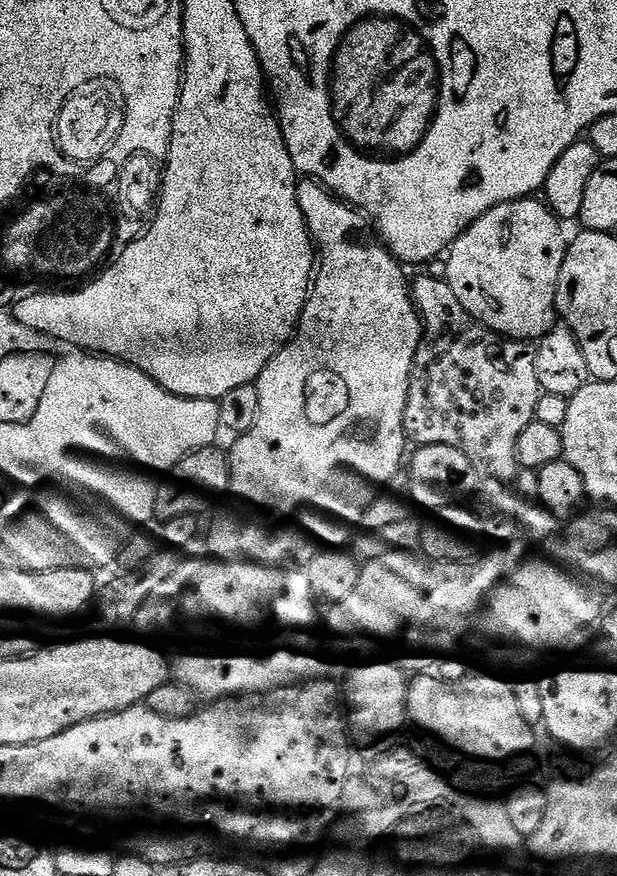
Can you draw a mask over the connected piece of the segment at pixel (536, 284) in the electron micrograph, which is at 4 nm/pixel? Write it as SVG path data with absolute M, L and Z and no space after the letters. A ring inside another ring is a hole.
M511 200L486 210L446 252L446 279L450 290L454 290L454 298L458 298L458 302L479 324L485 324L506 337L528 338L531 332L539 333L549 323L548 315L553 315L556 302L558 274L562 274L562 262L568 252L566 236L564 240L565 225L547 203L537 200Z

